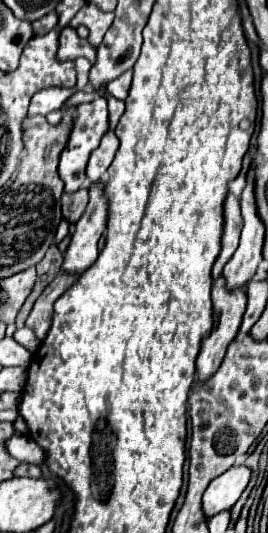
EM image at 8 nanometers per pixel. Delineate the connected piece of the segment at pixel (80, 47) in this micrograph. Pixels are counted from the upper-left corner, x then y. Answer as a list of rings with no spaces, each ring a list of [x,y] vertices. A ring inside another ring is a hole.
[[[64,28],[60,32],[60,48],[58,48],[58,58],[60,60],[76,60],[76,58],[88,58],[90,64],[96,62],[96,48],[90,46],[88,40],[82,40],[76,30]]]

